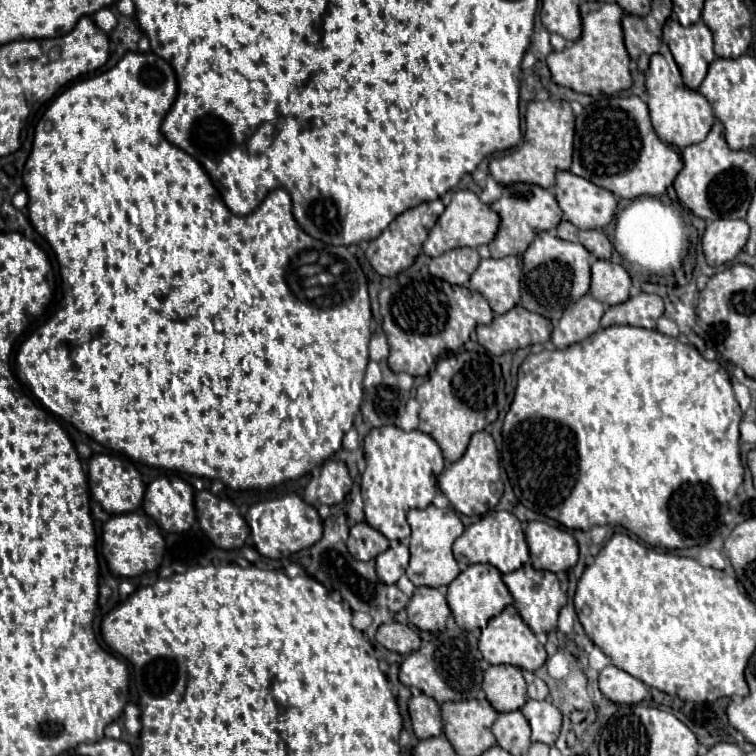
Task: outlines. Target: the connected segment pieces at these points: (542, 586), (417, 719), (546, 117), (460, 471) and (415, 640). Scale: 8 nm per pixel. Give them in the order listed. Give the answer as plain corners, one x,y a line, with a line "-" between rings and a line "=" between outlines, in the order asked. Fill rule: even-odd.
530,564
522,566
516,572
504,574
504,584
508,586
512,598
514,598
514,606
520,612
522,620
530,626
530,630
534,634
540,632
552,632
558,626
558,612
560,608
566,604
566,594
560,588
560,582
556,578
556,574
552,572
544,572
544,570
534,570
=
414,692
414,696
408,702
414,734
424,740
424,738
434,738
444,732
444,722
440,716
440,706
434,698
=
532,100
526,110
526,134
524,144
516,152
504,158
494,158
490,162
492,178
502,184
536,184
542,188
552,188
556,184
556,172
568,170
572,166
572,148
574,148
574,112
570,102
550,102
550,100
=
484,430
476,432
470,438
470,444
464,456
458,462
454,462
450,468
446,468
442,476
438,476
438,484
458,512
466,516
482,516
492,512
504,492
504,486
500,482
500,460
498,460
494,438
=
400,622
382,624
376,632
376,640
384,648
398,652
402,656
408,656
420,648
420,636
412,628
408,628
406,624
400,624

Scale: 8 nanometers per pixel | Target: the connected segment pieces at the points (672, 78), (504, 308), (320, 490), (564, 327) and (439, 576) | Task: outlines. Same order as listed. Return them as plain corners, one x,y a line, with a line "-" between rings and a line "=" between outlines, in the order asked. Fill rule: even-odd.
660,52
650,56
650,68
646,72
646,94
648,94
650,120
662,142
672,144
682,150
690,144
702,142
708,136
708,132
714,124
712,106
700,92
684,86
676,64
670,62
668,58
664,58
664,54
660,54
=
506,256
500,260
488,258
488,260
482,260
476,272
470,276
470,286
488,300
490,308
496,314
504,314
520,302
520,274
522,274
522,262
518,256
=
330,458
322,464
320,474
310,480
310,484
304,490
304,500
314,506
322,504
340,504
344,496
352,488
352,478
348,472
348,466
342,460
=
586,294
576,304
564,310
550,340
560,350
574,346
592,336
596,330
600,330
602,314
604,314
604,304
=
430,504
424,510
410,510
408,524
411,528
409,537
410,559
409,566
406,568
408,578
416,586
433,588
447,586
460,573
452,552
454,540
465,530
458,513
453,509
440,510
434,504

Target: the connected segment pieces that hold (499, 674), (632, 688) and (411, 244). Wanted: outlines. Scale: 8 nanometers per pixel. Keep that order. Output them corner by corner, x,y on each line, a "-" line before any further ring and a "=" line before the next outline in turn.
500,664
490,666
484,672
482,690
486,700
492,704
496,712
514,712
520,710
526,702
526,682
522,678
520,668
=
610,664
600,672
600,692
618,704
640,704
648,694
648,686
=
440,199
420,204
416,208
410,208
406,210
404,214
400,214
378,238
374,238
370,244
368,244
368,250
366,250
366,258
368,262
372,264
372,268
382,274
382,276
388,276
388,278
394,278
398,276
400,272
408,270
416,256
422,252
422,244
424,240
428,238
430,230
434,228
436,220
444,212
445,206

